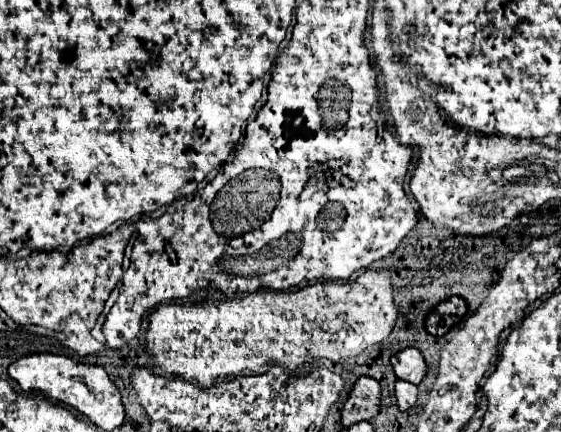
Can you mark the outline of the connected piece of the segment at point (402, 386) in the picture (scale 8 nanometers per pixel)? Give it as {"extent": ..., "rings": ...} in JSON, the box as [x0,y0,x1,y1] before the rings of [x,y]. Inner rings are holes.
{"extent":[396,381,416,411],"rings":[[[396,381],[396,397],[398,397],[398,409],[408,411],[416,403],[416,385],[408,381]]]}

